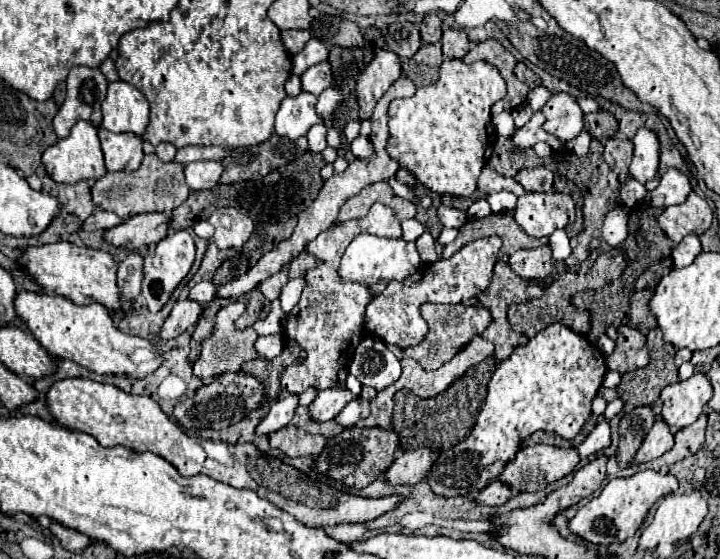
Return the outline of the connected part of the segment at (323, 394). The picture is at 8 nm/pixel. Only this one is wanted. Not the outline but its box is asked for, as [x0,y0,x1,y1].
[309,388,359,422]

